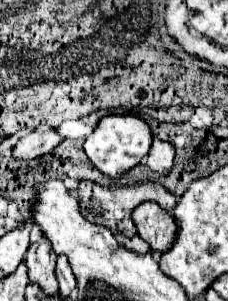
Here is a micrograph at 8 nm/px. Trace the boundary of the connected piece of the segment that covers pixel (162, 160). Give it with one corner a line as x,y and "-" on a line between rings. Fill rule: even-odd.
155,138
147,156
147,166
159,176
167,176
173,168
173,158
175,158
175,148
169,142

